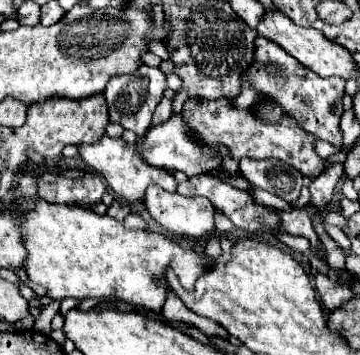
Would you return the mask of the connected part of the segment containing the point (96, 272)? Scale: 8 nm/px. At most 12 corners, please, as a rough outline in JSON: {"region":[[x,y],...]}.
{"region":[[90,209],[20,215],[46,297],[162,311],[218,261]]}

